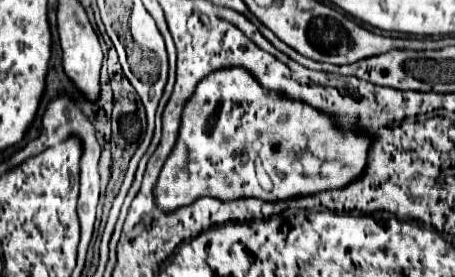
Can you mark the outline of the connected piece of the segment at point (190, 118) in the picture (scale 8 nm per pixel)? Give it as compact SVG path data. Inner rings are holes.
M223 67L223 71L213 71L207 79L201 79L195 95L191 95L183 105L179 139L155 181L155 207L159 207L159 211L177 211L179 207L195 203L201 195L213 195L213 199L223 201L255 197L265 203L295 199L295 195L317 195L319 191L345 187L359 179L359 175L363 175L363 167L367 167L367 147L371 147L371 139L367 139L363 131L339 131L339 127L335 127L335 115L315 111L313 107L307 107L307 103L299 103L297 99L287 99L287 95L259 87L255 77L249 75L249 71L243 71L243 67ZM303 149L323 159L319 177L305 175L299 161ZM257 165L263 165L263 171L269 175L273 183L271 191L259 185Z

